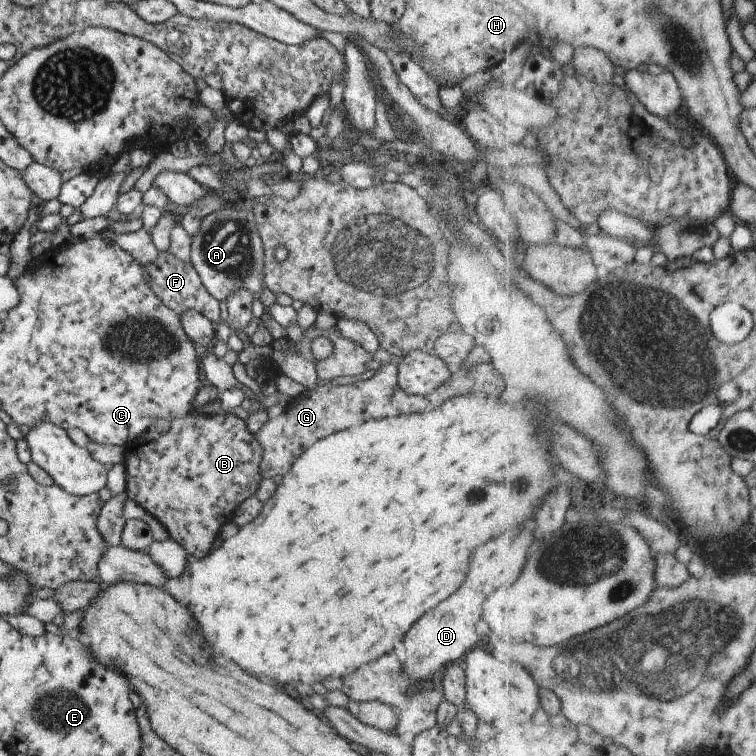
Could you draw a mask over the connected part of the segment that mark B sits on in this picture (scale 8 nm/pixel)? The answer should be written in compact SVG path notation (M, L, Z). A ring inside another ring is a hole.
M191 412L187 416L179 416L179 418L173 418L173 420L160 418L153 421L153 424L143 432L139 434L137 438L133 438L131 442L124 444L125 448L125 490L127 498L130 498L141 506L141 508L150 514L165 528L167 534L169 534L169 539L174 540L187 554L198 558L206 555L210 549L213 540L220 534L221 527L226 524L233 514L233 510L243 502L246 498L253 496L259 481L262 477L259 474L262 463L262 452L261 446L253 438L252 434L247 432L247 427L245 426L245 421L235 415L230 413L221 414L221 416L211 416L204 414L197 414Z

